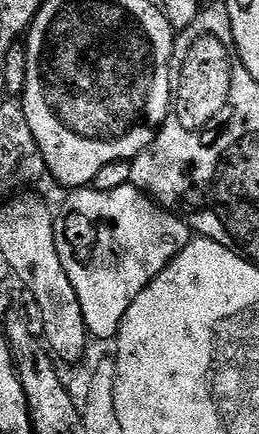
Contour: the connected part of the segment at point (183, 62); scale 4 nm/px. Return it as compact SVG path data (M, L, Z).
M199 37L199 39L176 39L180 50L175 54L170 78L170 100L173 118L183 123L189 131L203 130L209 127L219 116L232 90L228 81L230 69L226 53L225 40L218 37Z

